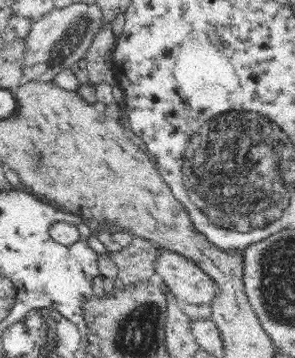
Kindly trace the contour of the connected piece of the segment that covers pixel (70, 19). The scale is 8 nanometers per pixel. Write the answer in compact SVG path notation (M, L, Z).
M97 2L71 3L64 8L54 8L35 20L25 38L27 49L23 79L38 82L52 81L62 70L72 69L74 64L78 65L81 59L86 58L86 53L103 24L103 14Z

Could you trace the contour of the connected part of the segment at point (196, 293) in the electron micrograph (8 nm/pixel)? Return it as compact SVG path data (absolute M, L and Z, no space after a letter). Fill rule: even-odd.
M161 250L153 263L155 279L163 281L182 304L208 305L216 296L215 279L189 258L175 251Z

